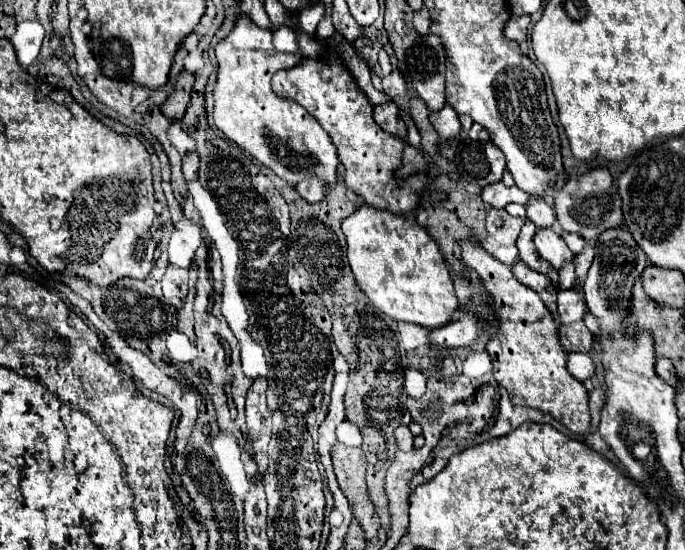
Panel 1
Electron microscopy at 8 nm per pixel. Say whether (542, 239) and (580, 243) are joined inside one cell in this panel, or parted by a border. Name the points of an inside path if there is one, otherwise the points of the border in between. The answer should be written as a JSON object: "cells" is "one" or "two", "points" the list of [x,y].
{"cells":"two","points":[[560,231],[562,240],[564,240],[564,242],[567,244],[567,247],[570,248],[570,250],[575,255]]}

